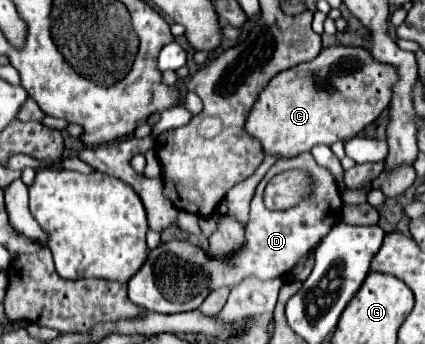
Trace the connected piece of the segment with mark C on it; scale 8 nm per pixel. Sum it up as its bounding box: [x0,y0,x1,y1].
[245,45,395,159]

